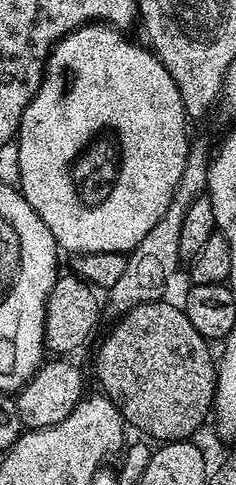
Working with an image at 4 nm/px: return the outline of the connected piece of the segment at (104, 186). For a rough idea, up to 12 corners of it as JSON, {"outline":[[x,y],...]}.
{"outline":[[115,26],[61,38],[18,131],[69,255],[127,255],[188,159],[174,76]]}

